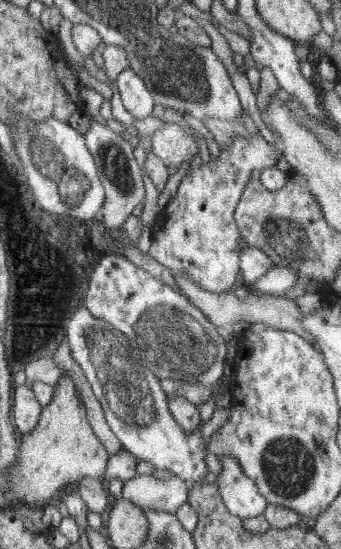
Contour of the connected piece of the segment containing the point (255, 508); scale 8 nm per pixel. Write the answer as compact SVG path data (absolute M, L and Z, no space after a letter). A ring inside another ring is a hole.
M218 457L221 462L221 473L216 485L227 509L241 519L255 517L264 513L266 499L259 494L253 479L243 475L239 462L233 457Z

